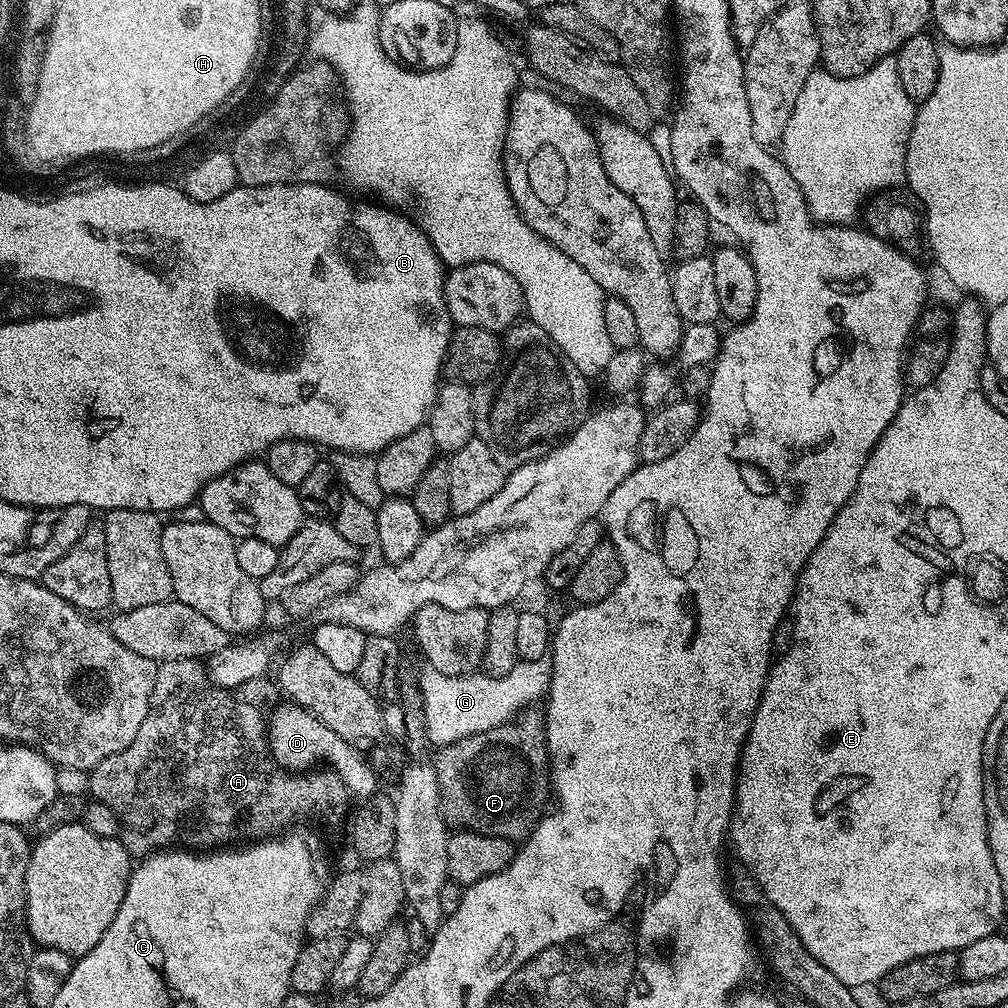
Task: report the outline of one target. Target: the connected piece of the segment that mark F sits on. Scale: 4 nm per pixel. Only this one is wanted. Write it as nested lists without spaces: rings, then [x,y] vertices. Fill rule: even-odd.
[[[525,710],[516,717],[515,720],[494,726],[494,730],[486,730],[482,734],[474,734],[470,738],[464,738],[453,744],[443,745],[440,752],[434,756],[436,773],[438,774],[438,790],[440,791],[440,813],[444,816],[444,823],[452,830],[463,830],[465,832],[477,832],[478,834],[490,834],[498,838],[506,838],[513,842],[523,842],[528,839],[528,835],[536,827],[536,821],[540,819],[544,808],[544,795],[549,795],[550,780],[546,773],[548,767],[548,747],[544,745],[544,718],[539,711]]]

